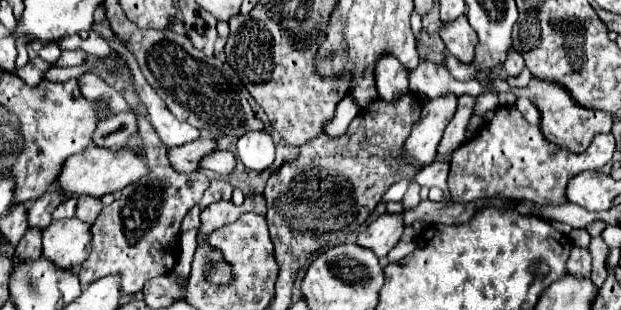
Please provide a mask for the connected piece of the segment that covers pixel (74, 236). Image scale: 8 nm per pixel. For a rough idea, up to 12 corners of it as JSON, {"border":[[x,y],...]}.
{"border":[[90,224],[42,230],[42,256],[74,270],[90,254]]}

